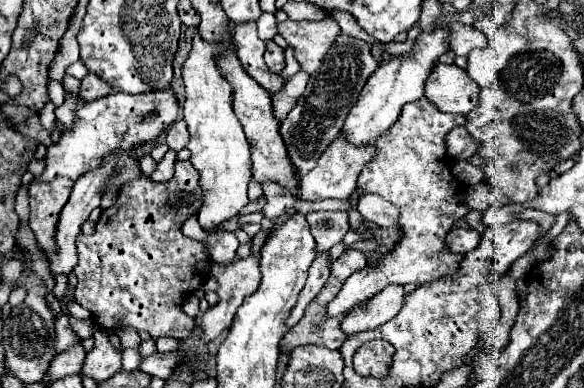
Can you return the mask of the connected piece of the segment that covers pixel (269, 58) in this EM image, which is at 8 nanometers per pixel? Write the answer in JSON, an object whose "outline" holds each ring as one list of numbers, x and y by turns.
{"outline":[[266,41,264,61,272,73,280,73,284,69,284,51,274,41]]}

